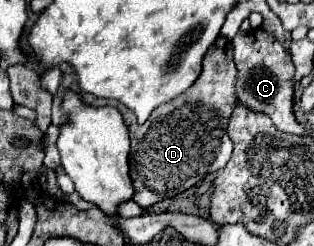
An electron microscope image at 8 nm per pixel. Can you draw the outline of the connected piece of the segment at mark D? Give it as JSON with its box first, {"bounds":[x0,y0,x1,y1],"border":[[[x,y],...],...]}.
{"bounds":[115,35,235,209],"border":[[[221,35],[221,37],[217,37],[215,45],[211,45],[211,49],[207,51],[199,79],[173,101],[153,109],[153,113],[149,115],[149,119],[143,125],[137,125],[135,115],[125,105],[115,103],[115,107],[123,115],[125,125],[131,131],[129,163],[131,163],[131,179],[135,185],[135,197],[133,197],[135,203],[139,203],[143,209],[147,209],[163,199],[183,193],[185,189],[197,185],[205,175],[215,173],[227,165],[231,151],[233,151],[233,143],[227,137],[227,121],[235,109],[235,91],[233,89],[235,89],[235,63],[231,57],[231,41]]]}

